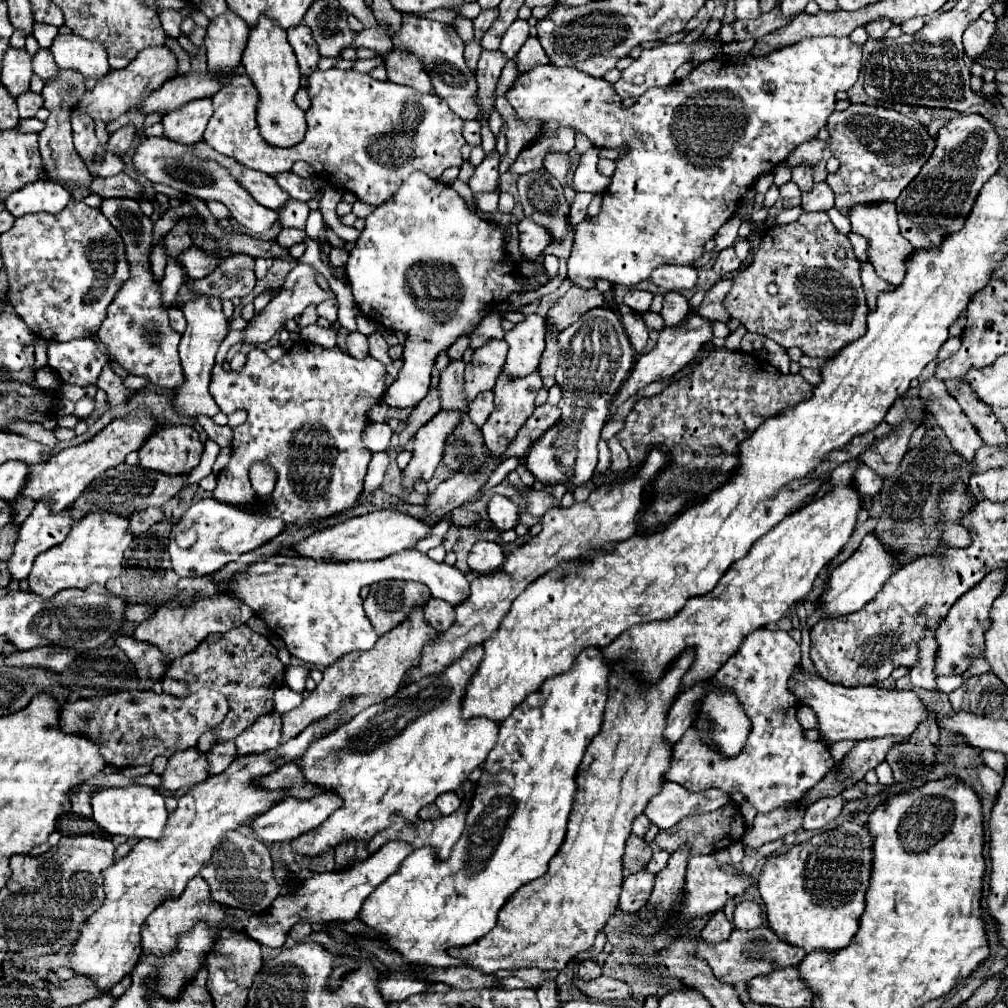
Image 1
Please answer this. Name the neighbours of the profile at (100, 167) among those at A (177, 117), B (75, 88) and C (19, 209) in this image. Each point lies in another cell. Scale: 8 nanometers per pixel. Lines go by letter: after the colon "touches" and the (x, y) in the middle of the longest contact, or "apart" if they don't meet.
A: apart
B: touches (76, 149)
C: apart

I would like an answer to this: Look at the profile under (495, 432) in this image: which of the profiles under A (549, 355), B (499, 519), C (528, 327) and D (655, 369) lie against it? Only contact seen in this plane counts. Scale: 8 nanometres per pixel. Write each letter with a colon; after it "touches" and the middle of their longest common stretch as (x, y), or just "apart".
A: touches (540, 377)
B: apart
C: touches (517, 378)
D: apart

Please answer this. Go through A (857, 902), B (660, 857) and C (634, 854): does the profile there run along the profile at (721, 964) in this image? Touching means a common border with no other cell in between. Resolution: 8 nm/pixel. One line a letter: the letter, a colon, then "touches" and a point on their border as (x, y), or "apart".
A: touches (786, 941)
B: apart
C: apart

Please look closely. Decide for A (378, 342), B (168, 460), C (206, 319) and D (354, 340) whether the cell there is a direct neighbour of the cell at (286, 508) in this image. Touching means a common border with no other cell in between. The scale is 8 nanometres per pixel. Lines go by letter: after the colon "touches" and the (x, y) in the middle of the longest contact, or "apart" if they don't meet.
A: touches (376, 359)
B: apart
C: touches (210, 391)
D: touches (356, 357)

